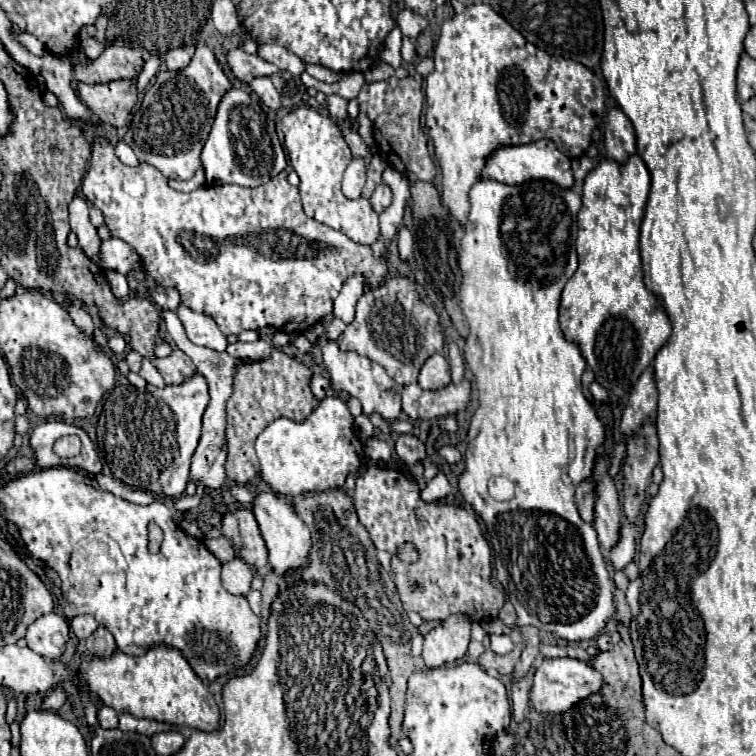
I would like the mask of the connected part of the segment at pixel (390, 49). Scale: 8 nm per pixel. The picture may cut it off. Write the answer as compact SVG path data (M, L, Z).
M394 28L386 40L384 40L384 46L382 46L382 60L388 62L392 68L398 68L400 62L402 62L402 56L400 56L400 48L402 48L402 32L400 28Z

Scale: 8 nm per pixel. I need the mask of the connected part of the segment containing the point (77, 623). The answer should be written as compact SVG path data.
M76 616L70 620L70 626L78 640L86 640L98 628L98 622L92 616Z

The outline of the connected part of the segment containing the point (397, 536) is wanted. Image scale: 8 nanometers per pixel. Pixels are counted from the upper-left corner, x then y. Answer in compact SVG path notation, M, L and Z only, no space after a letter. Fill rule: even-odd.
M368 466L356 478L354 508L374 546L392 552L390 566L394 570L394 584L406 610L418 612L424 620L444 620L450 614L468 614L482 624L492 620L504 606L504 590L490 582L490 544L482 536L476 516L468 510L436 502L426 504L412 478L378 466ZM400 542L414 542L420 550L420 560L402 566L402 560L396 556L396 546ZM412 582L416 582L420 590L412 590Z

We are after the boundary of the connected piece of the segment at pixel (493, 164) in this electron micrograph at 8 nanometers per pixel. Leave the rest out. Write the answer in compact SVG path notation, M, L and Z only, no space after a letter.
M538 140L532 144L524 144L524 146L506 146L506 148L496 150L488 158L482 176L498 180L502 184L524 184L530 180L548 180L548 182L554 182L562 188L574 186L574 174L570 168L570 158L564 156L552 140Z

